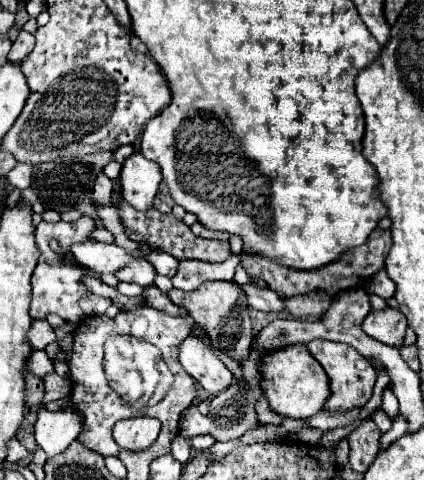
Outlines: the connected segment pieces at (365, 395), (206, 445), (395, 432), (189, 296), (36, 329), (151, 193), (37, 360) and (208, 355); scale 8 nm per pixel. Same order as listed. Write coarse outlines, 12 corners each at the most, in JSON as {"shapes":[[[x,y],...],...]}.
{"shapes":[[[314,339],[312,357],[330,379],[324,411],[362,407],[376,371],[346,343]],[[212,435],[192,439],[194,451],[210,449],[216,439]],[[398,415],[392,429],[380,437],[380,451],[400,439],[408,427],[406,419]],[[208,281],[194,291],[172,289],[212,341],[228,341],[238,363],[252,349],[242,289]],[[32,321],[26,343],[44,349],[56,341],[54,329],[46,321]],[[142,153],[120,173],[122,195],[138,211],[152,205],[160,167]],[[32,351],[26,373],[44,377],[54,373],[46,351]],[[186,337],[178,359],[210,395],[232,383],[232,373],[200,337]]]}

